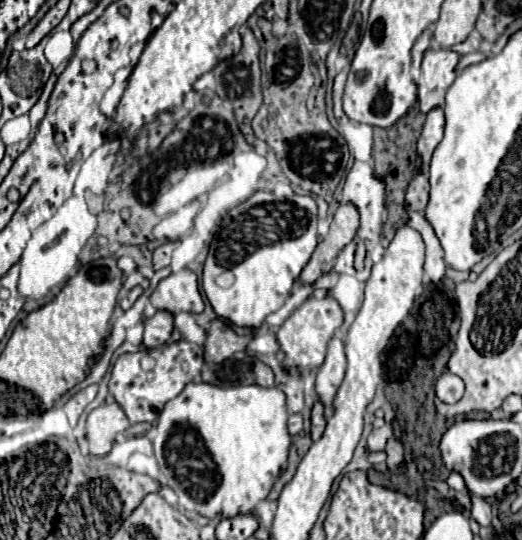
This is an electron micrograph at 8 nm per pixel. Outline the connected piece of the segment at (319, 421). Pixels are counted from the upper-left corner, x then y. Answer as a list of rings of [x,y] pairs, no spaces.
[[[315,403],[311,411],[311,439],[317,441],[325,431],[325,417],[323,417],[323,405]]]

